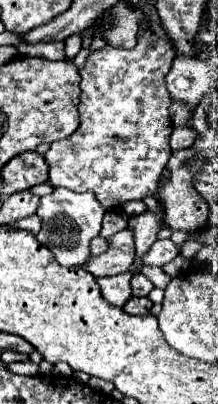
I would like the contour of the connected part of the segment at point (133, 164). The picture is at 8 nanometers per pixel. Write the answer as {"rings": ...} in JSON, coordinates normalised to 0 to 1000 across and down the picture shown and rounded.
{"rings":[[[642,97],[615,121],[477,116],[468,126],[413,131],[394,161],[367,171],[367,314],[303,344],[229,359],[202,384],[229,413],[229,458],[303,463],[330,473],[431,473],[486,522],[550,517],[569,498],[661,493],[716,478],[743,418],[789,379],[771,349],[789,304],[771,300],[771,220],[752,186],[807,141],[789,111],[761,97]]]}

